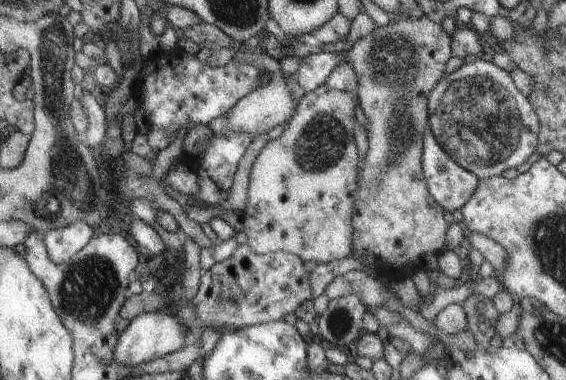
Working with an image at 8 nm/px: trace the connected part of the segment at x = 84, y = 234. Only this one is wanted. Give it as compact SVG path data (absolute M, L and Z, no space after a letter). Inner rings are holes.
M83 221L48 230L44 233L44 243L48 255L56 262L69 260L93 238L93 226Z

